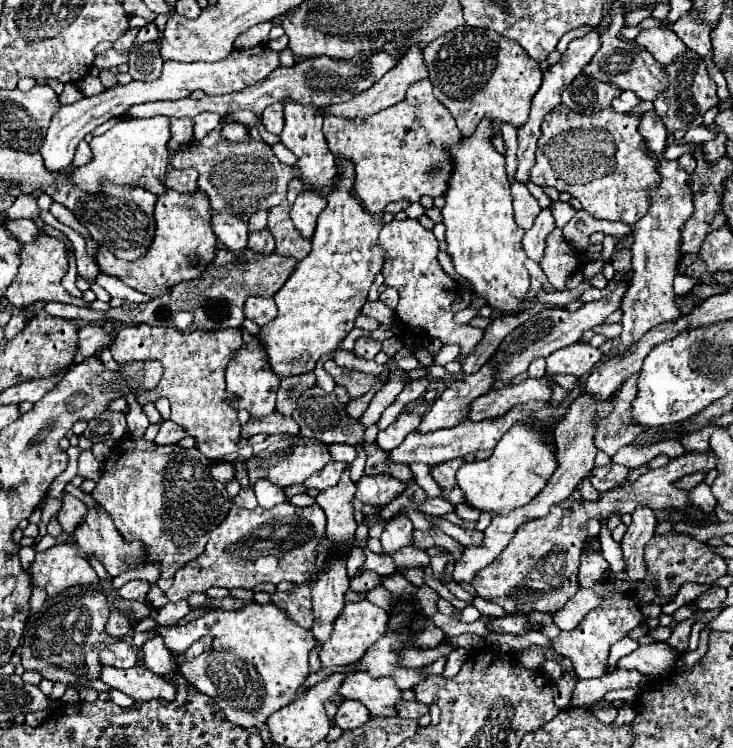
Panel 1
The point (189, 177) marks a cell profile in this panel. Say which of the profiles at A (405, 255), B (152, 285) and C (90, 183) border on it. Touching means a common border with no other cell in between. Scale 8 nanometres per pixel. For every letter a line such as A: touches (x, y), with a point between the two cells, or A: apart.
A: apart
B: touches (184, 191)
C: touches (163, 180)

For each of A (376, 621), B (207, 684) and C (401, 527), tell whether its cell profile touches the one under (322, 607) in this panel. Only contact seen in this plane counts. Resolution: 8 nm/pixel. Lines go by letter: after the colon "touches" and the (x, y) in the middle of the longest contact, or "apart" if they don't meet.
A: touches (331, 626)
B: touches (313, 635)
C: apart

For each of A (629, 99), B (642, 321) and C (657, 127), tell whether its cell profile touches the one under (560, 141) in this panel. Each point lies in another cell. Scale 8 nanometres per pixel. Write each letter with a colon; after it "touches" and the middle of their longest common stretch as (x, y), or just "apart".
A: touches (618, 111)
B: touches (652, 191)
C: touches (642, 135)

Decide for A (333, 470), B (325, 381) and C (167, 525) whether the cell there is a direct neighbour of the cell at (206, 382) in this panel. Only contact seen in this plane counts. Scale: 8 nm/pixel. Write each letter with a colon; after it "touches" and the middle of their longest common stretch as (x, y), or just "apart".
A: apart
B: apart
C: touches (203, 454)

